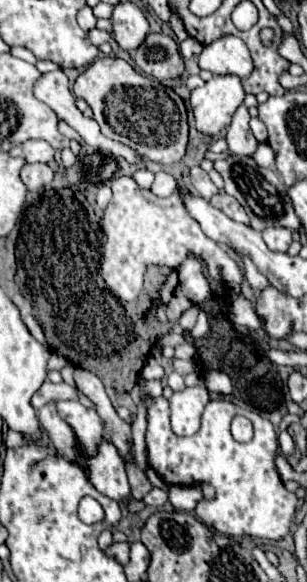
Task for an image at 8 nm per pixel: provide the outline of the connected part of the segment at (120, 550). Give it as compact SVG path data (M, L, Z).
M113 542L105 554L109 554L111 558L115 558L119 564L125 566L129 564L129 550L131 550L131 542Z

